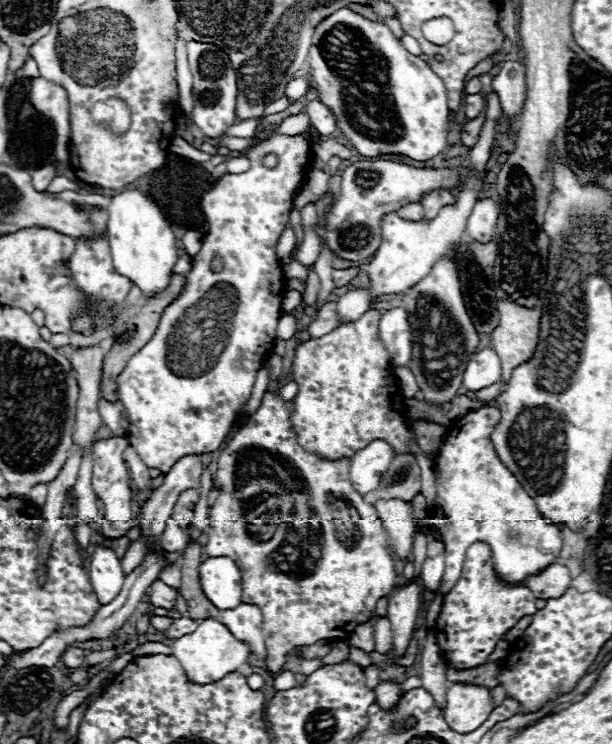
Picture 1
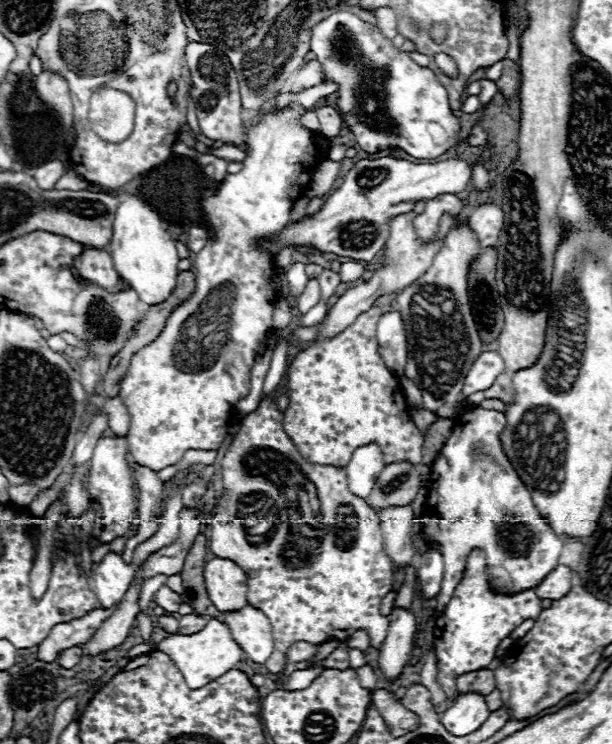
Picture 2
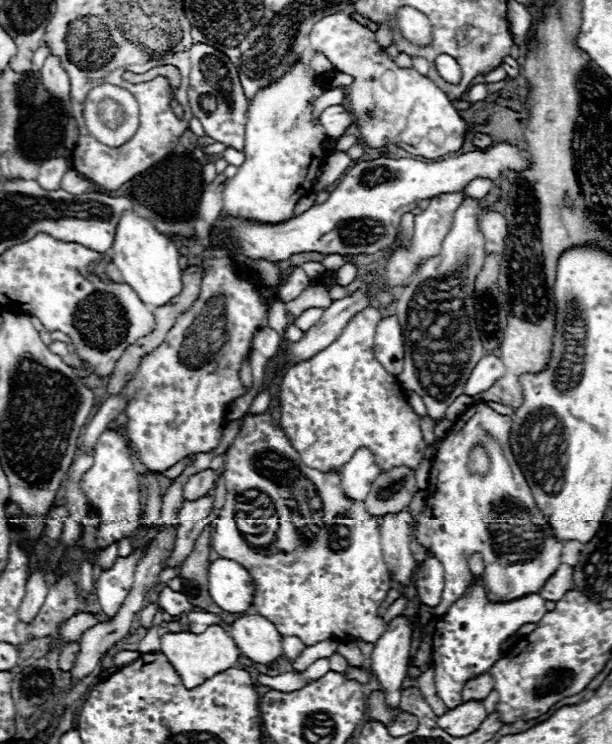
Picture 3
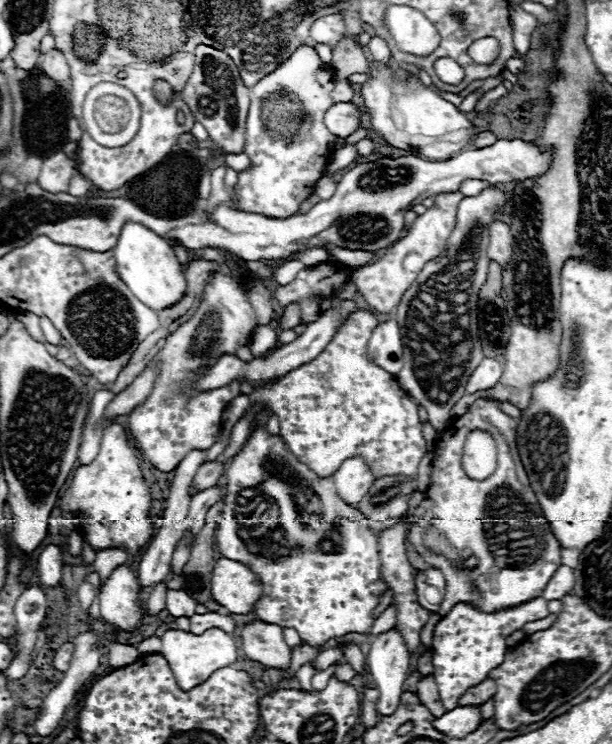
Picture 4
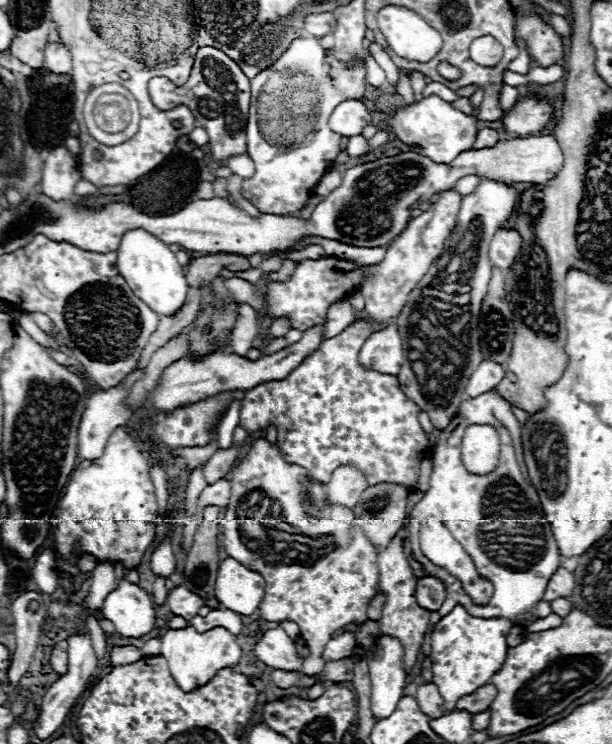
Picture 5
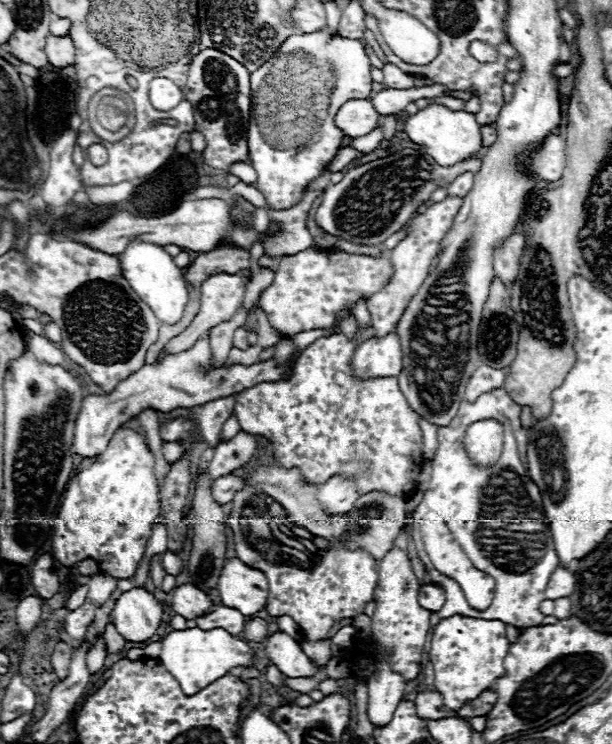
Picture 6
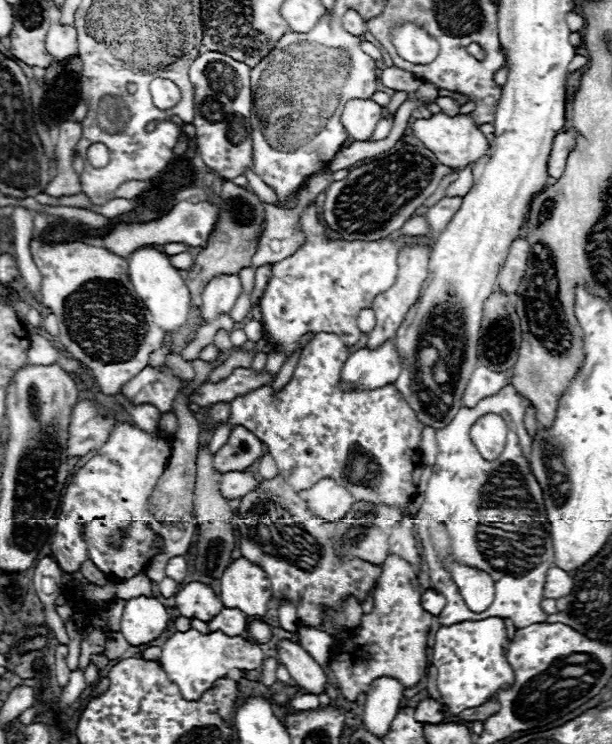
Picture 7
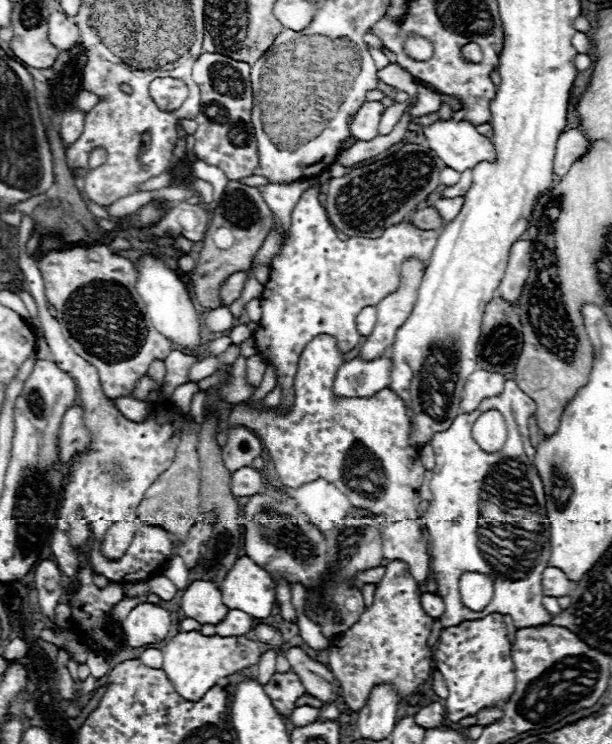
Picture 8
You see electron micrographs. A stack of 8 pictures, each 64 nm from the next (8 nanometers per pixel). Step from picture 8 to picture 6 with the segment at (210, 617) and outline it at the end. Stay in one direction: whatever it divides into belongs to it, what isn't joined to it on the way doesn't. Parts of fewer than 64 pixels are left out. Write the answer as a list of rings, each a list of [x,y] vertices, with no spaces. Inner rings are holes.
[[[182,584],[172,592],[172,610],[186,620],[200,618],[208,612],[214,612],[218,604],[210,600],[210,596],[194,584]]]

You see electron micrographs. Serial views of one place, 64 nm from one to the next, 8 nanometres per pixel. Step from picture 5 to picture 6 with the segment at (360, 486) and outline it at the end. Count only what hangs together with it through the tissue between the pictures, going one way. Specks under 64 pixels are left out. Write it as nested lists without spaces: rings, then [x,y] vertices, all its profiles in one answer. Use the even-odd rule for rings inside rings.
[[[328,478],[326,482],[318,484],[316,498],[320,502],[320,508],[328,516],[342,516],[348,514],[358,500],[358,494],[354,490],[354,482],[346,482],[344,478]]]

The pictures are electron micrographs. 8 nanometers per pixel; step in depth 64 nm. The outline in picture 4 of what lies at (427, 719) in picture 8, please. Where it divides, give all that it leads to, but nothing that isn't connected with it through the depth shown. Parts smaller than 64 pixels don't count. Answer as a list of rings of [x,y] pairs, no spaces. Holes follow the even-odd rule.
[[[426,676],[426,678],[422,678],[422,680],[418,682],[416,694],[418,694],[420,702],[430,710],[432,716],[440,718],[440,716],[446,712],[446,708],[442,706],[442,700],[440,700],[440,696],[438,696],[438,688],[436,688],[432,676]]]

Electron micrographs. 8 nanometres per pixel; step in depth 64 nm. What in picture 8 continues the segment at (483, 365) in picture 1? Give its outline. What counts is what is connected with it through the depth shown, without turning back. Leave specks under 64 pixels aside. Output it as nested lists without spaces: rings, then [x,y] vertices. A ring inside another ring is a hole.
[[[476,370],[474,374],[470,374],[470,378],[464,384],[460,410],[462,412],[474,412],[484,398],[502,394],[504,382],[506,382],[506,378],[502,374],[492,374],[492,372],[486,372],[486,370]]]

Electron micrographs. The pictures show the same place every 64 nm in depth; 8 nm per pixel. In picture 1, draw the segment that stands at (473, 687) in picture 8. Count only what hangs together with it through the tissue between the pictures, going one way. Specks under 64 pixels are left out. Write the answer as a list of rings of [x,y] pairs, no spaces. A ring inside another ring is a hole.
[[[476,542],[466,550],[466,560],[462,566],[462,576],[450,594],[444,598],[442,612],[436,622],[436,642],[446,666],[456,670],[476,668],[488,662],[496,644],[504,634],[518,624],[520,618],[536,614],[536,596],[526,586],[506,586],[494,572],[490,548]]]

